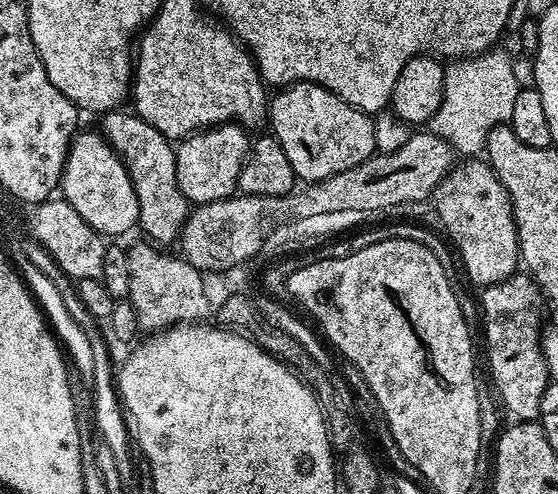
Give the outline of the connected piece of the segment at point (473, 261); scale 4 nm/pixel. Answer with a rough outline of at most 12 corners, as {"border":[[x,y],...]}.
{"border":[[453,163],[434,212],[479,286],[517,271],[512,203],[491,164]]}

